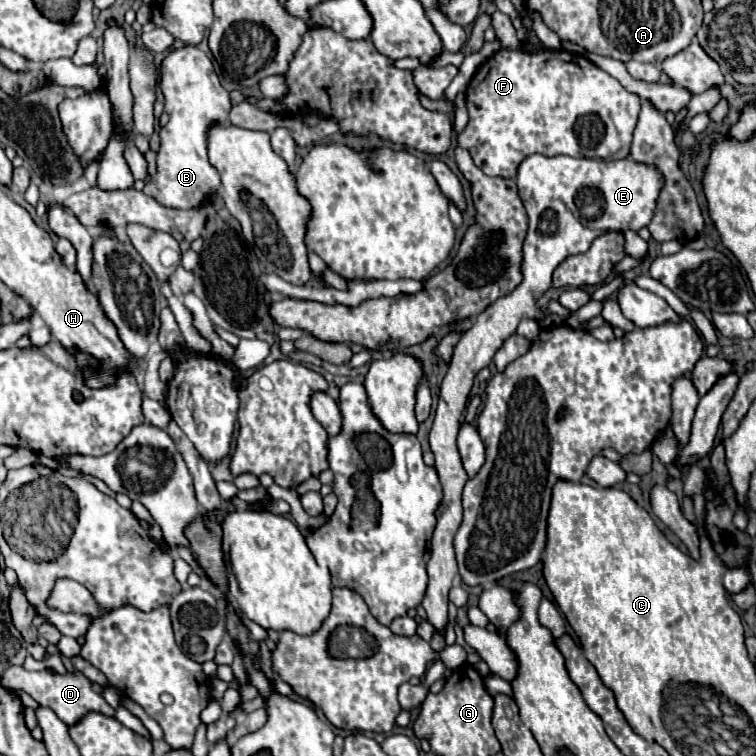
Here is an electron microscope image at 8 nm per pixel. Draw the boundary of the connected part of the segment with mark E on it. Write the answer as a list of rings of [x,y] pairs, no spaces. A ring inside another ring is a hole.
[[[540,154],[528,156],[518,168],[518,192],[528,214],[528,236],[524,240],[524,280],[516,292],[490,304],[482,314],[476,316],[474,326],[460,338],[454,348],[448,374],[440,386],[440,400],[430,430],[430,448],[436,458],[436,472],[442,484],[442,500],[436,510],[436,528],[430,544],[428,560],[428,592],[422,608],[436,630],[442,630],[448,622],[448,590],[452,578],[458,574],[454,554],[454,534],[462,522],[462,490],[468,482],[468,474],[462,466],[456,436],[460,430],[460,416],[466,406],[472,382],[478,370],[486,368],[496,350],[506,338],[510,338],[522,318],[542,320],[548,312],[540,310],[534,302],[540,294],[550,288],[554,268],[568,256],[586,252],[594,238],[604,232],[618,230],[640,230],[650,224],[656,208],[656,198],[662,188],[662,176],[656,168],[636,164],[632,158],[624,160],[592,160],[592,158],[570,158],[556,156],[546,158]]]

